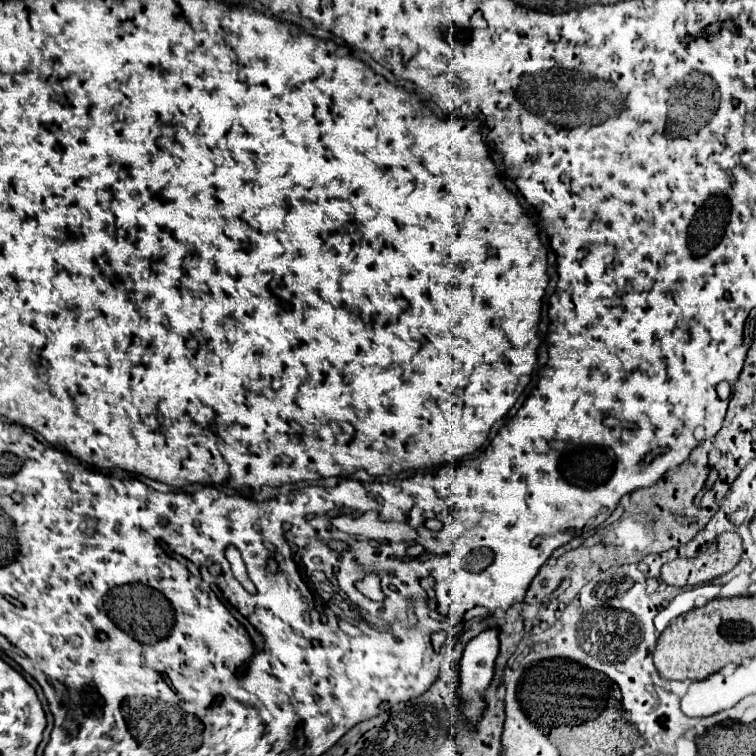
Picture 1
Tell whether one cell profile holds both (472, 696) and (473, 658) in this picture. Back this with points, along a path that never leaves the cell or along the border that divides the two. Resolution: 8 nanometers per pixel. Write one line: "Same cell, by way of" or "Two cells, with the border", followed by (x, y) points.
Same cell, by way of (468, 666)

